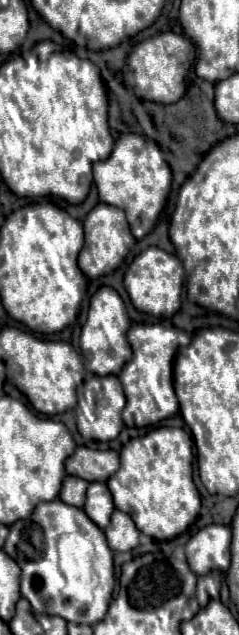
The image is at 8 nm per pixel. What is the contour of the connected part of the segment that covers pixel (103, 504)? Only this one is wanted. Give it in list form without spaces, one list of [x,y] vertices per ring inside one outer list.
[[[92,482],[88,486],[86,502],[84,502],[84,512],[88,514],[88,518],[98,528],[106,528],[108,526],[110,516],[114,512],[114,504],[112,504],[110,490],[108,490],[108,486],[104,482]]]

